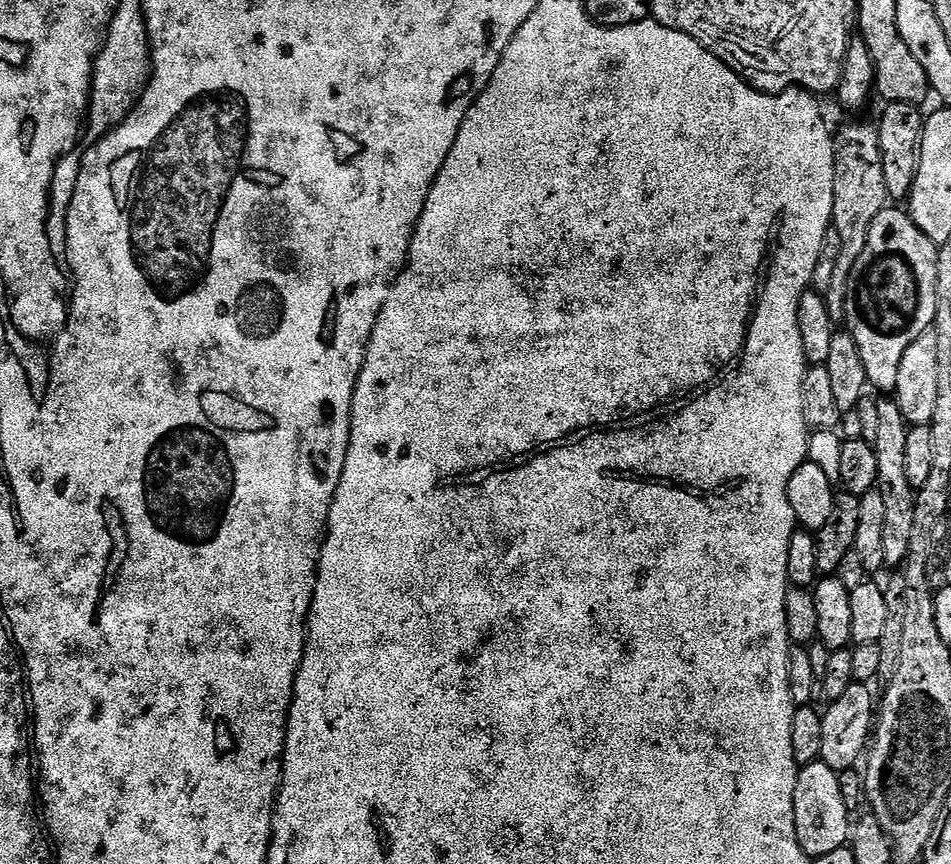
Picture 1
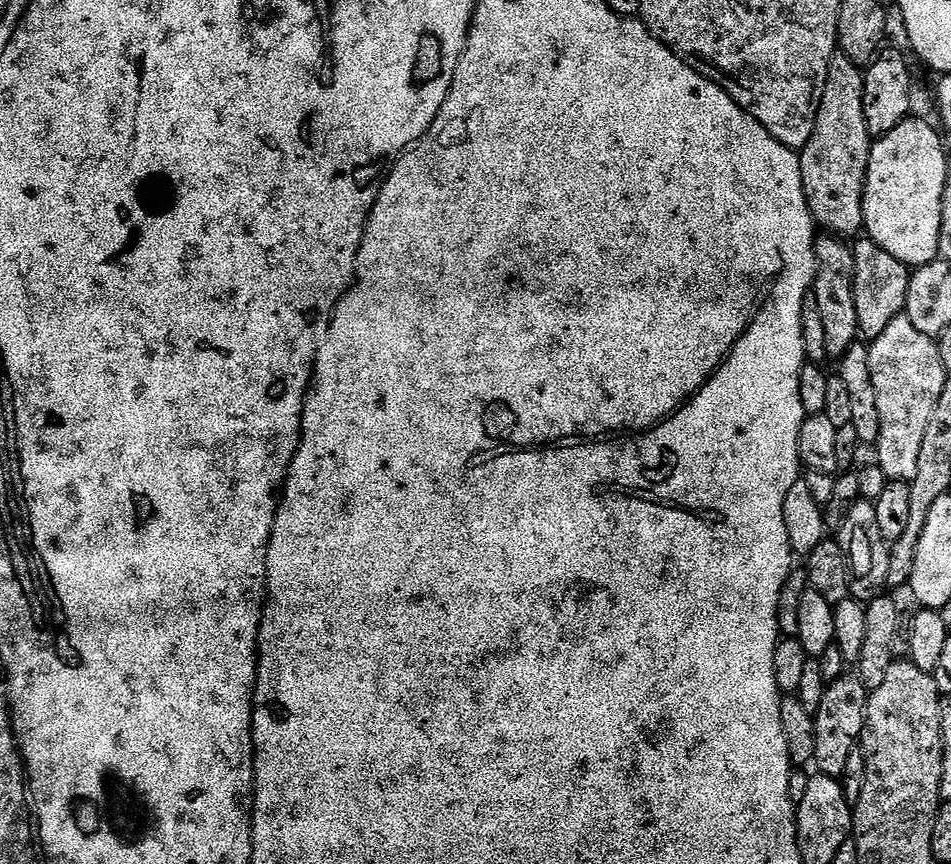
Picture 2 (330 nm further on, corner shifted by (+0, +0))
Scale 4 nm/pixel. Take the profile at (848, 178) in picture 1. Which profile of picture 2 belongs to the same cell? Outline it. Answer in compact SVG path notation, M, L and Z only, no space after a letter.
M843 54L830 58L814 134L810 134L810 142L798 152L802 190L813 221L825 233L841 238L856 238L864 232L862 202L874 138L868 133L862 110L863 85L864 73L850 58Z

